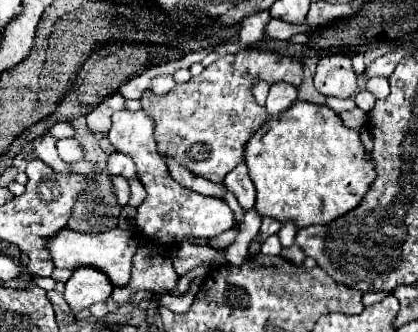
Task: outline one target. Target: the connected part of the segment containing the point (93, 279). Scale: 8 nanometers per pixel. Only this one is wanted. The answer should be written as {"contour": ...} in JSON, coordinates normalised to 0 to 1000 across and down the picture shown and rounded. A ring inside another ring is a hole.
{"contour":[[[191,804],[158,846],[153,907],[167,919],[172,943],[191,943],[225,913],[249,913],[268,883],[263,840],[220,804]]]}

